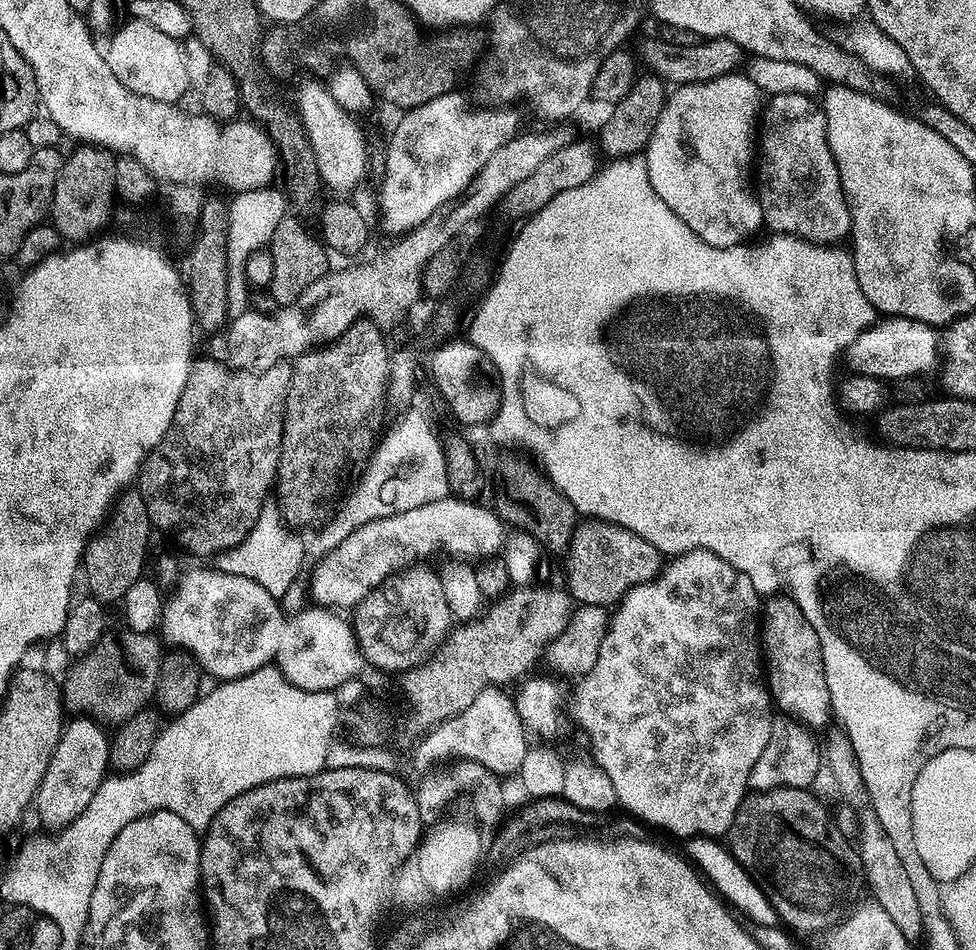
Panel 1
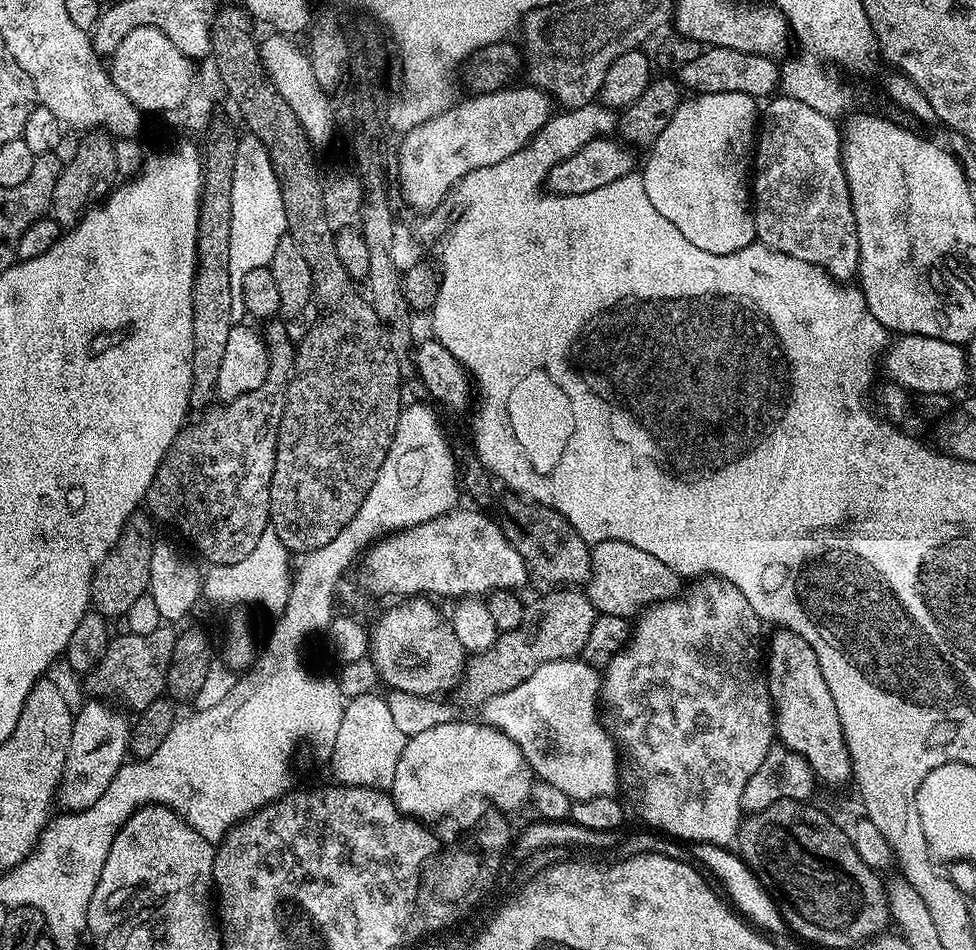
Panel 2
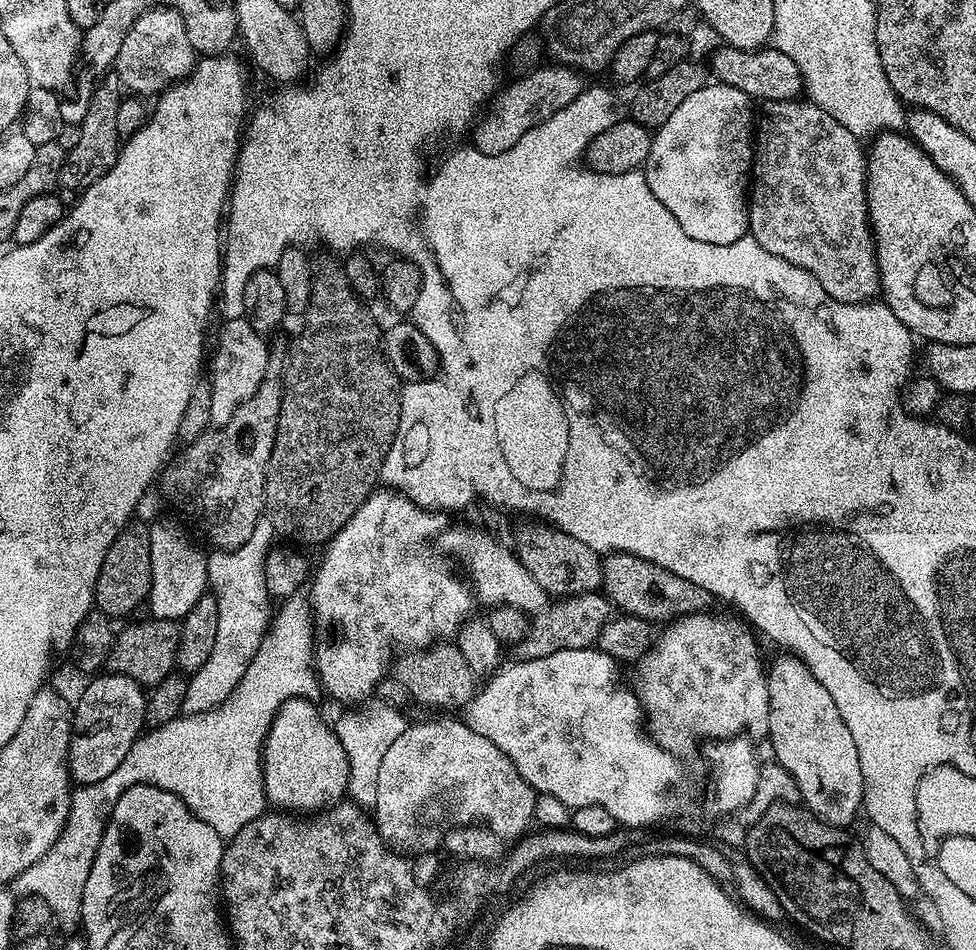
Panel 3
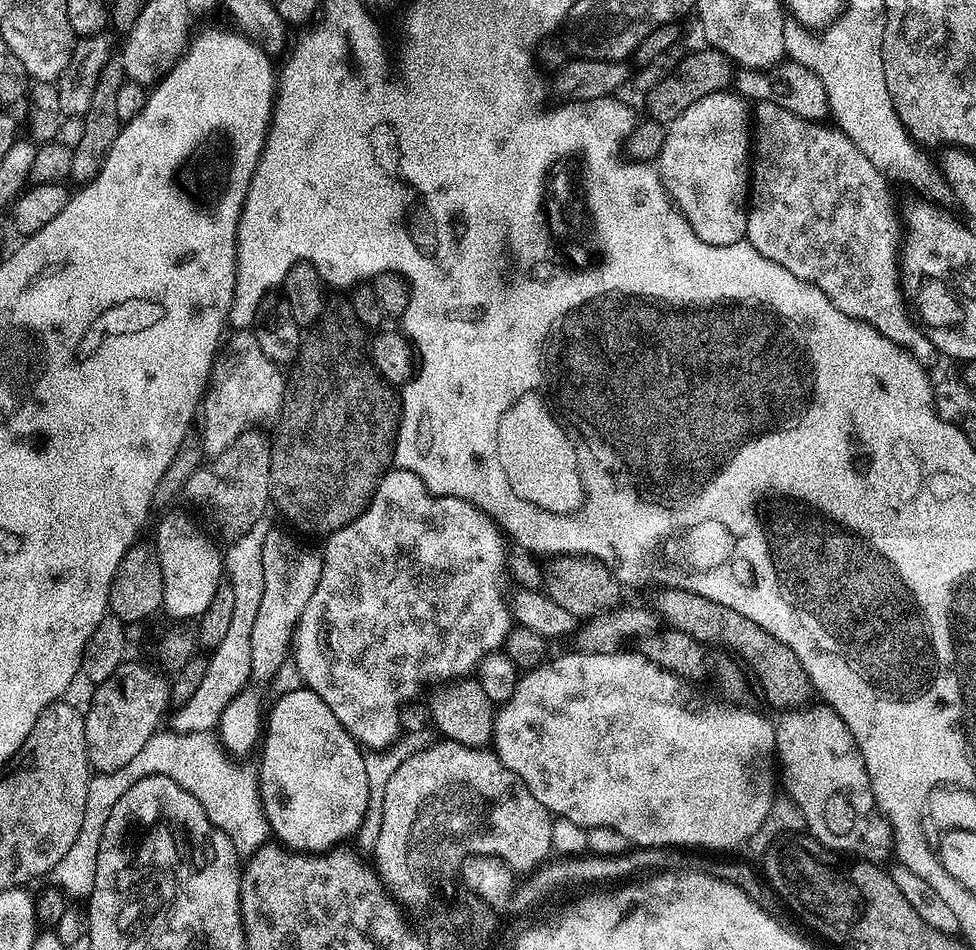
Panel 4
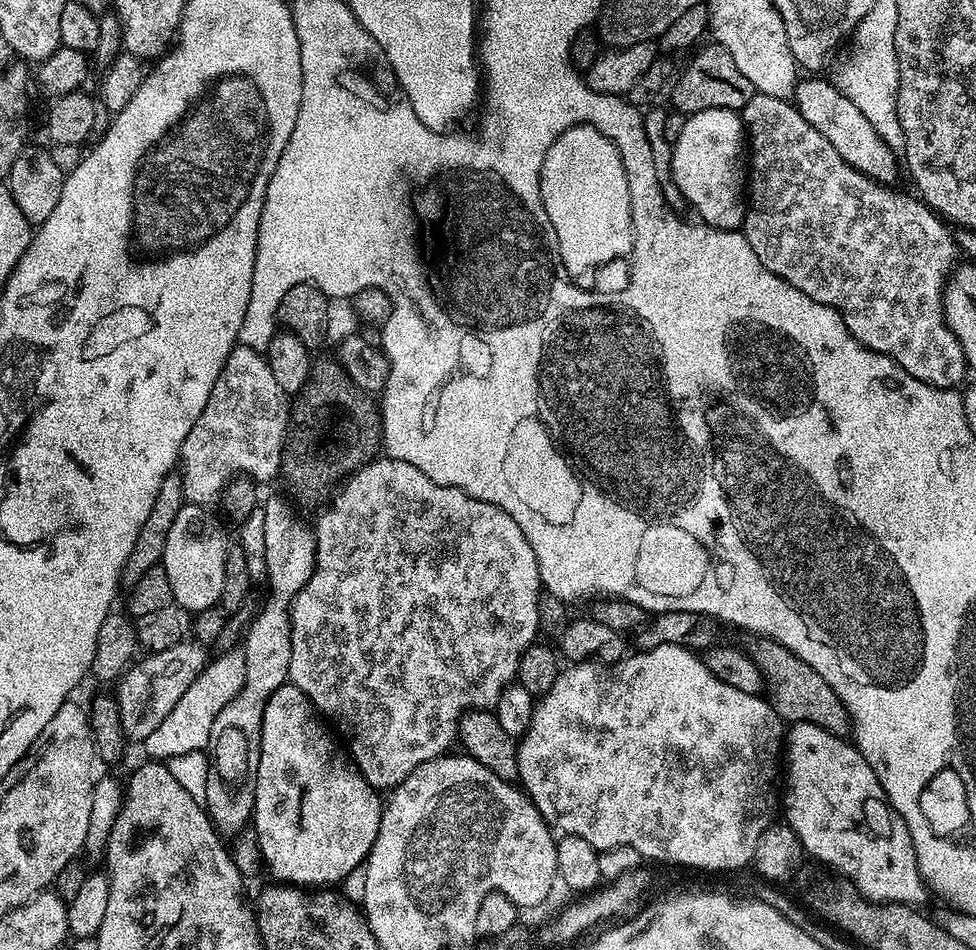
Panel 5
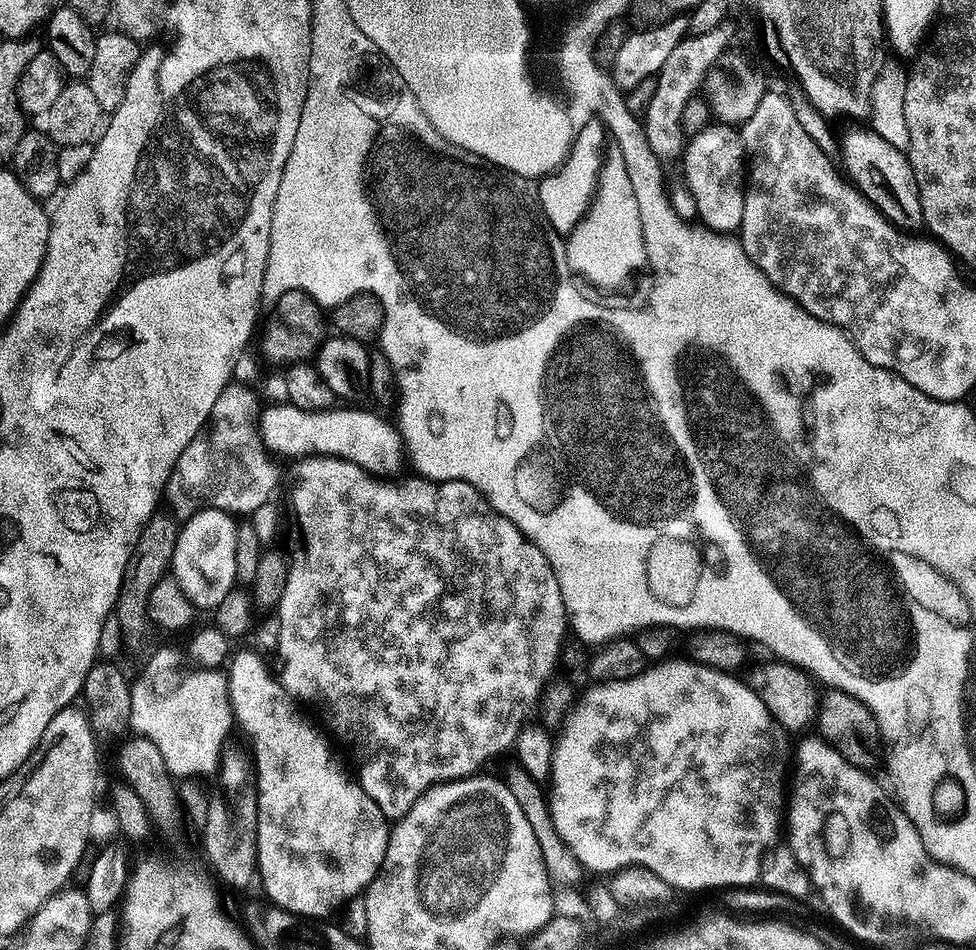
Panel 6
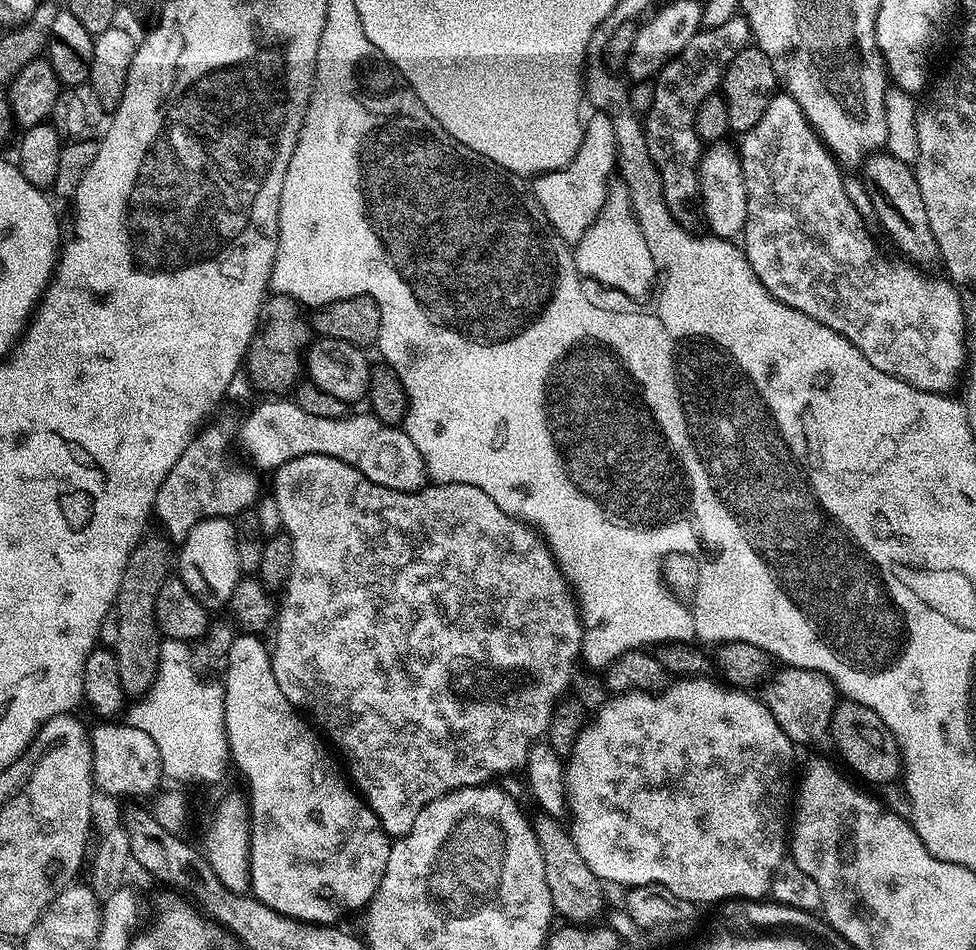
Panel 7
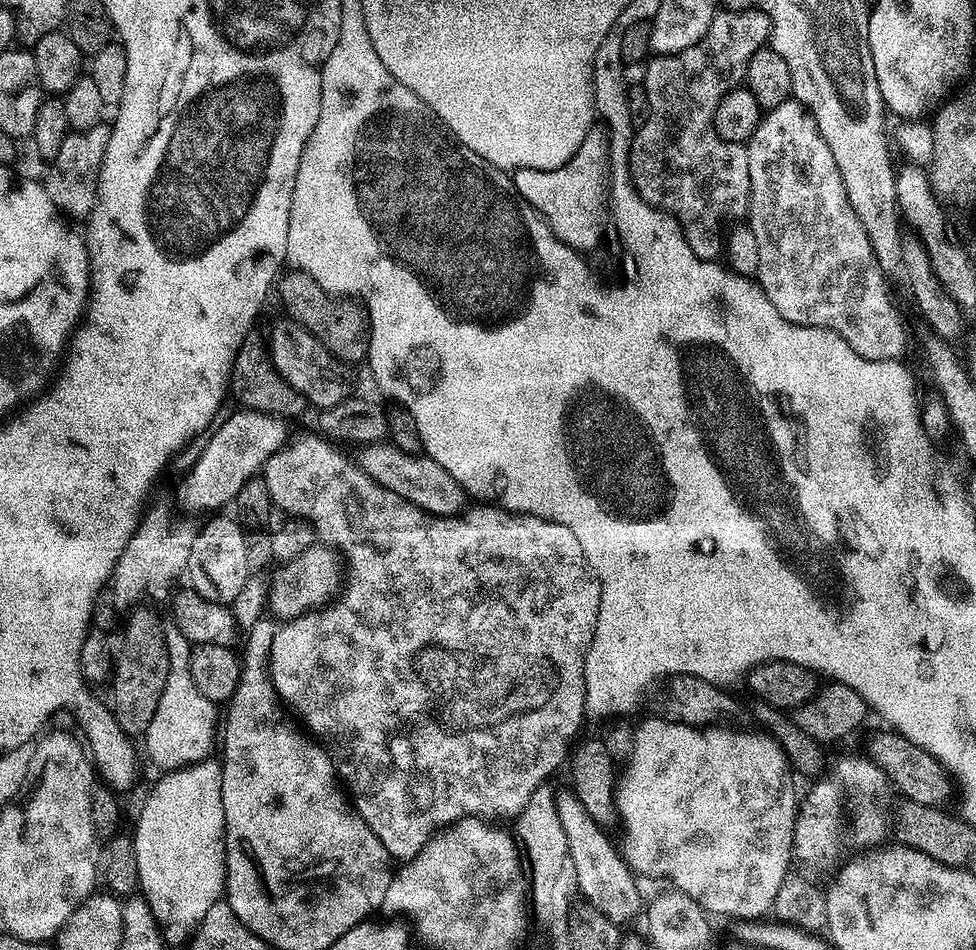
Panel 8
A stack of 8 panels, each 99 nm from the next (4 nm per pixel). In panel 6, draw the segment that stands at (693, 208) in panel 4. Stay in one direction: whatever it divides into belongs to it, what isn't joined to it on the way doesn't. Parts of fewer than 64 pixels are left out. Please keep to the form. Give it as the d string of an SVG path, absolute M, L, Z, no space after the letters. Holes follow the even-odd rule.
M709 123L707 128L687 141L682 153L683 160L684 180L696 203L699 223L716 232L735 233L742 222L746 187L746 153L739 131L731 124Z

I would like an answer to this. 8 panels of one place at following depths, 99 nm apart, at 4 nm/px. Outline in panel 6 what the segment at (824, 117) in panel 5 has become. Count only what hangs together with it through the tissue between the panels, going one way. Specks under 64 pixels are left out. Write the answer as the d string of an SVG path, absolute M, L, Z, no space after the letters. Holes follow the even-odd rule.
M864 126L864 128L852 128L845 136L842 136L842 139L839 141L838 156L840 160L844 159L842 168L846 173L847 179L855 184L857 190L859 190L887 220L895 224L896 227L905 230L916 230L923 225L924 215L922 214L922 202L918 194L918 182L914 178L914 170L910 166L908 153L905 149L890 146L890 142L886 142L886 138L882 138L879 134L872 131L871 127Z

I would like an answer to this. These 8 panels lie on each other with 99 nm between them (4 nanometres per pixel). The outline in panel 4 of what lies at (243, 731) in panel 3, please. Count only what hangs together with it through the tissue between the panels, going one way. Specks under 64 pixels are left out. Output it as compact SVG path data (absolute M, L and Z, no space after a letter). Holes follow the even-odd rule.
M171 730L157 731L149 738L142 750L126 766L113 772L100 772L88 781L86 790L86 814L82 814L82 830L78 830L78 838L74 838L74 846L66 850L62 862L54 870L55 883L69 897L87 897L92 890L94 870L98 858L98 846L102 838L102 830L106 826L106 818L110 818L110 810L134 782L143 776L168 776L182 790L194 794L206 810L206 818L230 838L234 850L241 858L253 856L263 844L269 843L270 829L268 819L264 817L264 807L260 801L260 785L255 771L235 772L232 768L224 768L226 753L215 739L207 732L188 732L177 734Z

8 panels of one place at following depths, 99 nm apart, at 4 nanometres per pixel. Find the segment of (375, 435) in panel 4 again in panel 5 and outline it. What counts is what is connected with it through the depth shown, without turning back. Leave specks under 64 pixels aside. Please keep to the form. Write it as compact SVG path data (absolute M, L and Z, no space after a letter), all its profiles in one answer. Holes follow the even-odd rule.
M335 359L313 367L308 384L291 405L290 439L284 445L282 476L298 495L308 500L327 497L363 464L377 459L382 448L382 412L364 395L368 394L356 387Z

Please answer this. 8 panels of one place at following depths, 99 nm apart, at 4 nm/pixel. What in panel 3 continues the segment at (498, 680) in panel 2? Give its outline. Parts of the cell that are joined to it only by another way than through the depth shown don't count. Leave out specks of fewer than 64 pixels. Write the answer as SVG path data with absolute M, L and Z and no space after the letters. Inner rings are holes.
M599 591L583 592L577 596L565 596L549 603L543 612L531 617L528 633L515 645L515 654L521 660L546 658L562 650L582 650L593 647L600 639L602 626L614 615L613 605L607 596Z

